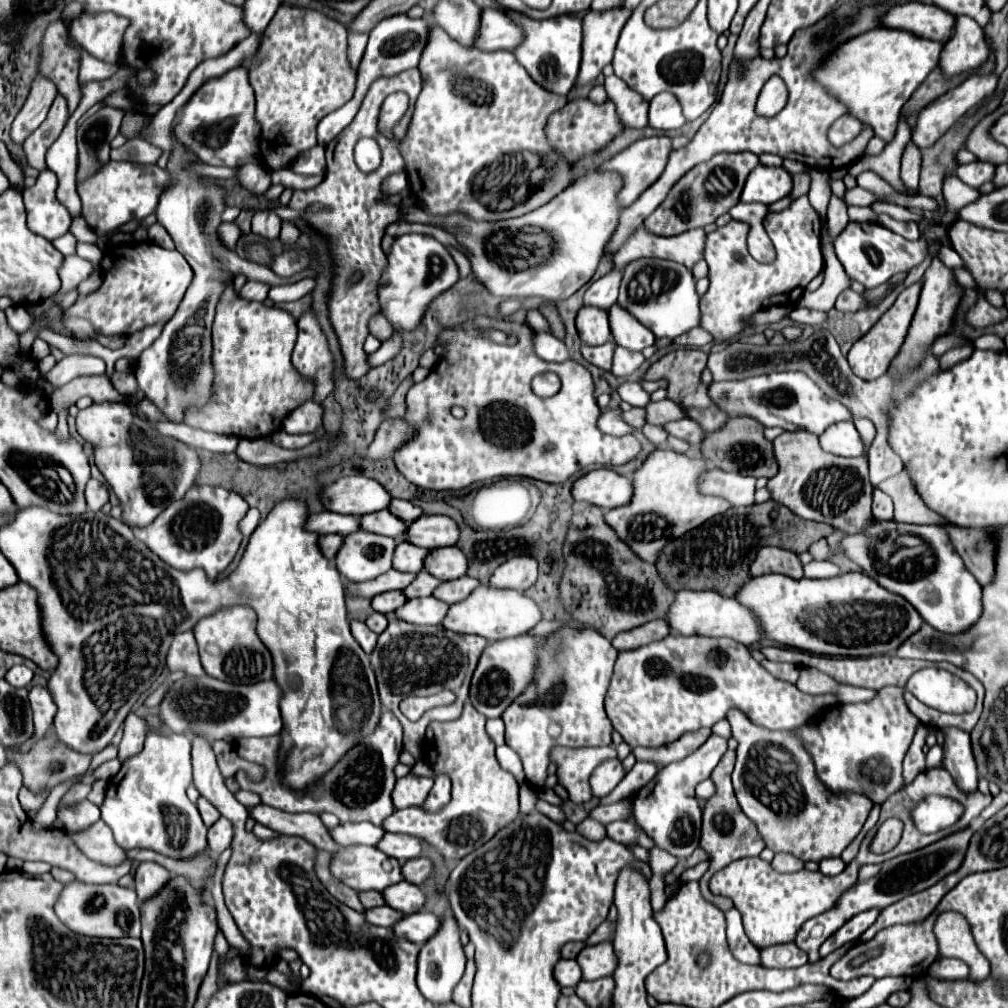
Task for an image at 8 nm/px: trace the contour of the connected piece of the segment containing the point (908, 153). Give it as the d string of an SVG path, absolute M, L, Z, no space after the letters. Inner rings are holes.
M909 142L901 156L901 180L907 184L909 196L915 196L919 172L921 172L921 150Z

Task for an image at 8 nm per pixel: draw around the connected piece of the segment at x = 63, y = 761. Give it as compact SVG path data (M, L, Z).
M49 734L27 754L19 754L15 748L9 752L9 760L19 766L23 772L23 784L31 790L43 790L45 786L53 788L63 780L83 774L91 764L91 756L67 748Z

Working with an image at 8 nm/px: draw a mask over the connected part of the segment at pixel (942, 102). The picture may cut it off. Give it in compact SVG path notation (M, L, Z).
M985 74L985 76L971 76L971 80L965 80L963 84L959 84L957 88L949 90L947 94L939 96L935 102L931 102L927 108L921 110L919 120L917 120L917 128L911 136L911 140L919 146L919 148L931 148L959 118L963 118L969 110L973 110L975 106L979 106L987 96L991 96L997 88L999 76L997 74Z

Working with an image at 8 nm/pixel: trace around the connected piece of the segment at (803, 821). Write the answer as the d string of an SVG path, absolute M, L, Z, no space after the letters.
M731 708L727 720L739 742L733 770L733 788L743 812L757 824L767 848L789 852L801 860L841 856L863 828L873 802L857 792L835 794L823 786L811 754L803 748L795 730L767 730L751 724L745 712Z

